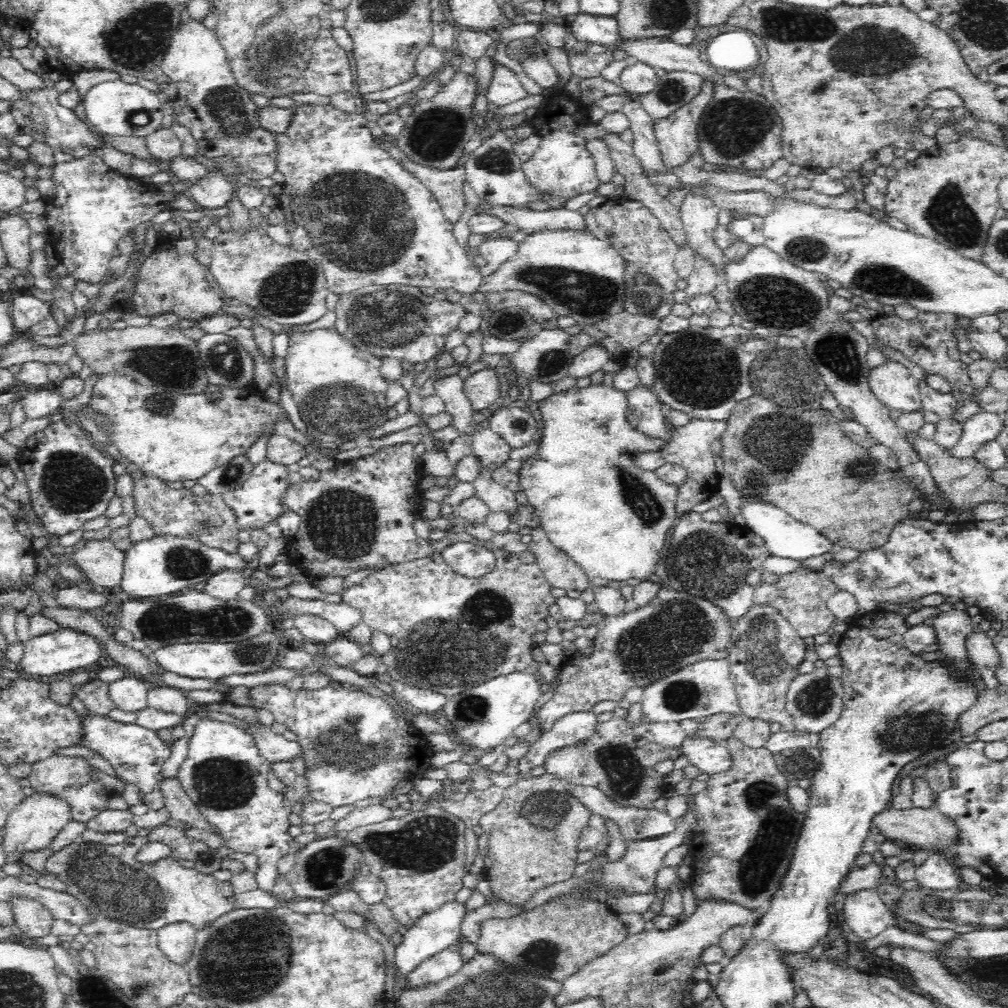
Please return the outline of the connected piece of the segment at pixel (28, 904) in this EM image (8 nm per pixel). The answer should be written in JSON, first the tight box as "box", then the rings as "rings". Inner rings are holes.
{"box":[11,898,52,938],"rings":[[[16,898],[12,900],[11,906],[17,921],[17,926],[21,930],[22,936],[26,938],[40,938],[48,936],[52,932],[52,922],[50,913],[44,907],[32,902],[27,898]]]}

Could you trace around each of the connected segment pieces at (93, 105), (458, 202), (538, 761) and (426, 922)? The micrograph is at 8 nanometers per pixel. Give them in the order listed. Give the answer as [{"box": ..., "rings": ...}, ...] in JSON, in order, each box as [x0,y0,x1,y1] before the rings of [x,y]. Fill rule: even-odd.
[{"box":[83,80,162,137],"rings":[[[122,80],[104,81],[94,85],[85,96],[83,104],[87,120],[94,128],[108,136],[148,137],[161,128],[162,104],[157,94],[150,92],[139,83],[131,84]]]},{"box":[401,160,466,224],"rings":[[[412,160],[401,161],[402,165],[412,171],[420,182],[432,191],[443,208],[448,221],[456,224],[466,210],[466,170],[463,165],[453,169],[442,170],[418,164]]]},{"box":[518,711,598,776],"rings":[[[593,711],[566,714],[554,723],[552,730],[540,734],[530,746],[524,758],[518,763],[519,775],[529,776],[529,771],[537,766],[544,766],[544,762],[552,752],[562,750],[566,746],[574,746],[578,742],[588,740],[596,734],[598,720]]]},{"box":[394,902,468,987],"rings":[[[458,902],[447,903],[443,905],[439,910],[422,914],[413,926],[410,926],[408,932],[403,935],[402,942],[395,946],[394,952],[394,966],[398,968],[396,970],[396,980],[398,984],[407,987],[408,976],[414,972],[415,968],[418,968],[422,962],[427,958],[438,954],[441,950],[444,950],[452,943],[461,943],[463,938],[461,936],[460,924],[464,920],[468,912],[465,904]]]}]

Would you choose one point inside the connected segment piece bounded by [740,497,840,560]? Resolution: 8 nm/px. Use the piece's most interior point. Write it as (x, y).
(785, 537)

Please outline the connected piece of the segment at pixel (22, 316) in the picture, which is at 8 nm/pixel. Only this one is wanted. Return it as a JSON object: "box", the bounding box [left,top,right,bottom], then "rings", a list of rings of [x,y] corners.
{"box":[10,290,54,334],"rings":[[[26,290],[18,291],[10,304],[13,324],[19,334],[23,334],[26,328],[34,326],[40,320],[51,317],[50,312],[54,308],[54,304],[36,298]]]}

